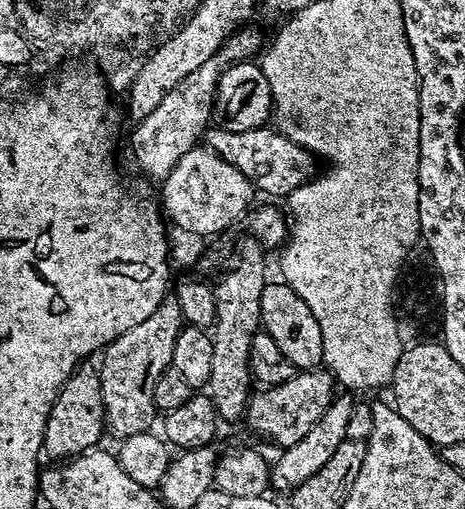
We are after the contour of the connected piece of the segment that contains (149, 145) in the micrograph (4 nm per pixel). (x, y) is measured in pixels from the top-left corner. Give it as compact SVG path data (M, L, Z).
M240 26L235 34L223 42L218 53L209 57L205 65L201 65L201 69L193 69L193 73L185 77L185 81L181 81L176 87L169 89L165 97L161 97L161 105L157 105L157 109L153 109L149 117L140 119L134 124L135 132L131 135L131 151L135 154L136 165L145 174L152 175L156 181L166 179L173 165L177 165L177 161L181 161L181 157L185 157L185 153L189 153L189 149L193 149L204 138L213 119L215 86L221 73L235 63L242 63L258 56L264 46L258 29L251 26Z

